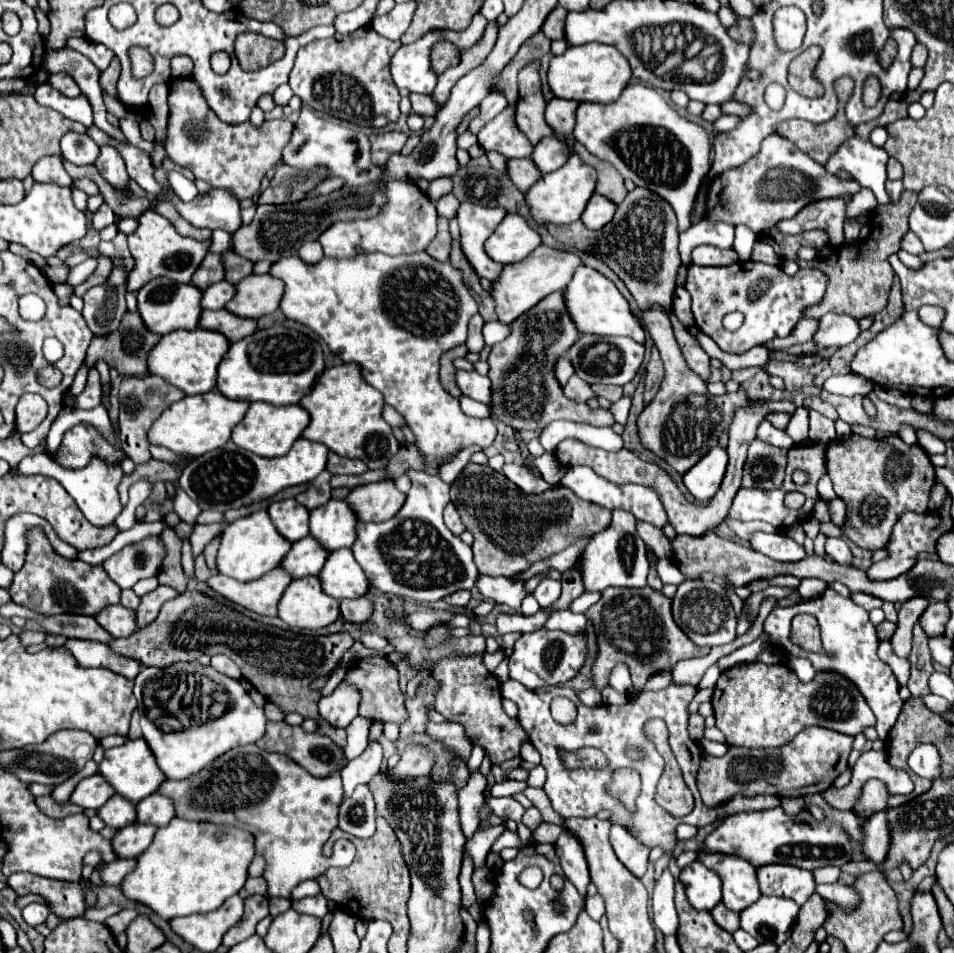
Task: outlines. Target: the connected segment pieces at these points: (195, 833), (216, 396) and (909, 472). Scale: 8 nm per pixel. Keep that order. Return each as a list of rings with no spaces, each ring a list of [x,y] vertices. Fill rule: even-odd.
[[[175,817],[167,827],[157,829],[149,849],[137,857],[135,869],[129,873],[129,877],[121,881],[121,891],[129,901],[149,907],[155,915],[159,915],[165,921],[193,913],[209,913],[215,911],[227,897],[235,895],[243,887],[247,879],[247,867],[253,857],[255,847],[251,833],[231,825],[197,823]]]
[[[209,391],[203,395],[183,397],[181,401],[167,407],[159,419],[151,425],[147,439],[151,445],[161,445],[171,449],[179,455],[203,455],[211,449],[219,449],[223,443],[229,441],[233,427],[243,419],[249,403],[247,401],[233,401],[223,397],[219,391]]]
[[[853,433],[851,439],[831,441],[827,445],[825,457],[827,473],[833,481],[835,493],[847,505],[847,517],[839,529],[857,547],[869,551],[883,549],[891,537],[895,521],[905,511],[927,511],[929,493],[935,485],[935,469],[929,461],[929,455],[921,447],[917,449],[917,445],[907,445],[897,435],[877,439]],[[849,443],[857,445],[857,451],[849,449]],[[831,459],[835,463],[831,463]]]

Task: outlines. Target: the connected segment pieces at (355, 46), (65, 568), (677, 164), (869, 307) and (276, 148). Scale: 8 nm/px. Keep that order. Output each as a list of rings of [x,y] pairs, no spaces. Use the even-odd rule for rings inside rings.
[[[371,27],[357,29],[351,35],[337,35],[337,39],[311,41],[297,53],[289,87],[315,111],[361,127],[385,127],[401,115],[401,95],[389,71],[391,57],[397,49],[399,43],[381,37]]]
[[[29,529],[25,565],[21,567],[21,571],[15,573],[9,593],[15,603],[31,609],[33,613],[51,617],[59,613],[95,615],[103,607],[119,603],[121,589],[109,579],[101,565],[89,565],[81,559],[65,559],[55,553],[53,545],[41,529]]]
[[[629,83],[621,97],[609,105],[605,103],[579,103],[577,107],[577,125],[575,125],[575,139],[587,147],[587,151],[601,161],[611,163],[625,179],[631,179],[637,187],[647,187],[659,193],[663,199],[671,203],[679,219],[679,231],[687,231],[691,227],[689,211],[701,187],[703,175],[709,171],[709,151],[711,141],[701,125],[695,125],[681,115],[653,89],[643,83]]]
[[[905,191],[901,195],[901,201],[897,205],[877,205],[870,217],[871,235],[867,241],[855,241],[847,247],[837,247],[823,263],[819,263],[819,269],[827,273],[827,293],[823,295],[823,301],[819,305],[811,305],[803,317],[823,317],[825,313],[847,313],[851,317],[863,319],[873,317],[875,313],[883,311],[887,305],[887,293],[893,281],[893,269],[887,261],[891,253],[899,251],[901,237],[909,231],[907,217],[917,201],[917,195],[913,191]]]
[[[189,79],[169,81],[169,133],[167,133],[167,155],[181,167],[193,171],[195,179],[207,181],[215,189],[227,189],[237,199],[255,197],[261,187],[261,179],[273,169],[283,147],[291,139],[293,123],[283,121],[263,121],[261,127],[245,121],[243,125],[227,125],[207,109],[199,83]]]

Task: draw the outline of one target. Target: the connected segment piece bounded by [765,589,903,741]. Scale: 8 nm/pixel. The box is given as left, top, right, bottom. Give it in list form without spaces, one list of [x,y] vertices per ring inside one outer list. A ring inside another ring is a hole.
[[[827,589],[827,591],[825,591],[823,595],[819,595],[817,599],[803,601],[803,603],[793,605],[793,607],[777,607],[777,609],[773,609],[773,611],[769,613],[769,617],[765,619],[765,633],[769,635],[769,641],[771,641],[771,645],[773,645],[773,647],[785,649],[787,653],[791,653],[791,655],[795,655],[795,657],[809,659],[809,661],[813,663],[813,667],[815,667],[815,671],[817,671],[817,673],[833,671],[833,673],[839,673],[839,675],[843,675],[843,677],[851,679],[851,683],[853,683],[853,685],[857,685],[859,693],[863,693],[865,701],[867,701],[867,703],[869,703],[869,707],[873,709],[875,717],[878,719],[875,726],[878,737],[881,741],[885,741],[885,737],[889,735],[891,727],[893,727],[893,725],[895,725],[895,721],[897,721],[897,715],[899,715],[899,711],[901,711],[901,707],[903,707],[903,701],[901,701],[901,697],[899,697],[899,693],[897,693],[899,683],[897,683],[897,679],[895,679],[895,675],[893,675],[891,667],[889,667],[887,663],[883,663],[883,661],[877,657],[877,645],[879,645],[879,639],[877,639],[875,627],[873,627],[873,625],[871,625],[871,621],[869,621],[869,613],[867,613],[863,607],[859,607],[859,605],[855,605],[851,599],[843,599],[843,597],[841,597],[841,595],[837,595],[835,591]],[[797,613],[809,613],[809,615],[815,615],[815,617],[817,617],[819,627],[821,627],[821,641],[823,641],[823,649],[825,649],[827,653],[835,655],[835,659],[827,659],[825,655],[817,655],[817,653],[807,653],[807,651],[803,651],[801,647],[797,647],[797,645],[793,645],[793,643],[789,641],[789,625],[791,625],[791,617],[793,617],[793,615],[797,615]]]

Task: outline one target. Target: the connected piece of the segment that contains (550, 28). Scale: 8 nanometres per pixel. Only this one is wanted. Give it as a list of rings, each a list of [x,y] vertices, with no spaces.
[[[557,5],[557,9],[553,9],[551,15],[547,15],[547,21],[543,23],[543,29],[541,29],[541,31],[543,31],[549,39],[563,39],[565,15],[567,15],[567,11]]]

